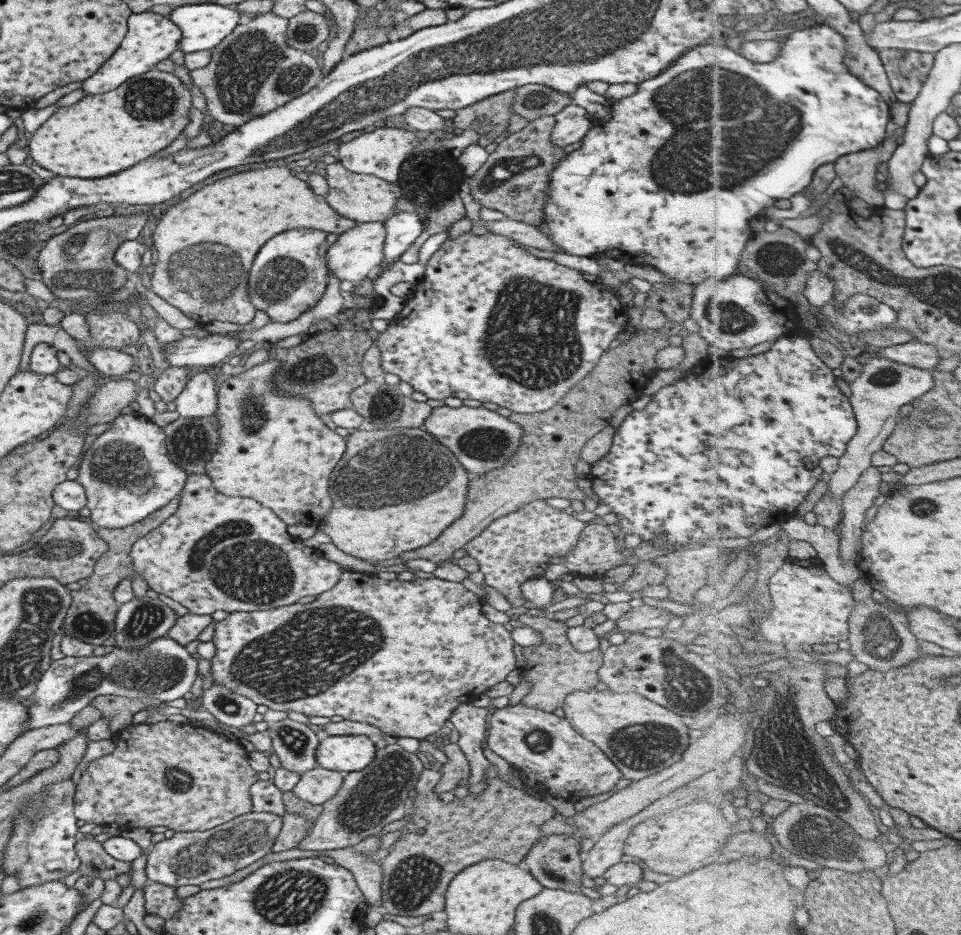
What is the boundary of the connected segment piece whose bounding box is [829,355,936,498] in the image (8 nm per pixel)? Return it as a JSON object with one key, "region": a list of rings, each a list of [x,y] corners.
{"region":[[[878,355],[864,364],[864,372],[850,386],[853,391],[853,406],[856,407],[859,419],[859,433],[851,440],[847,454],[840,457],[839,469],[831,477],[829,491],[840,498],[846,496],[846,492],[858,484],[862,474],[873,467],[874,454],[880,452],[888,438],[896,432],[896,426],[901,421],[902,408],[914,402],[916,398],[928,394],[936,386],[936,382],[932,369],[894,362],[890,358]]]}

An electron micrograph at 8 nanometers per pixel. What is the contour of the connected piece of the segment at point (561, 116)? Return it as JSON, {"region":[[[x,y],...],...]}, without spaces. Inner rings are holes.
{"region":[[[575,102],[565,106],[554,115],[555,125],[551,132],[551,142],[556,146],[568,146],[580,142],[591,129],[592,115]]]}

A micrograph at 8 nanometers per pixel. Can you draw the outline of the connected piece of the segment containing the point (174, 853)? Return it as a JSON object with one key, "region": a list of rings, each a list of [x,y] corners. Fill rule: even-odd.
{"region":[[[247,813],[241,815],[233,821],[229,821],[225,825],[221,825],[219,828],[215,828],[207,830],[207,831],[192,831],[192,832],[177,832],[171,838],[164,839],[158,843],[156,843],[149,850],[147,863],[145,866],[146,876],[149,878],[150,882],[164,884],[166,886],[186,886],[186,884],[194,884],[194,886],[199,886],[203,882],[208,882],[208,880],[218,880],[218,878],[224,878],[224,876],[230,876],[230,874],[234,874],[236,870],[240,870],[253,862],[256,862],[259,858],[266,856],[266,854],[270,854],[273,852],[271,849],[274,846],[276,837],[279,835],[279,831],[283,827],[283,816],[276,816],[276,814],[270,813]]]}

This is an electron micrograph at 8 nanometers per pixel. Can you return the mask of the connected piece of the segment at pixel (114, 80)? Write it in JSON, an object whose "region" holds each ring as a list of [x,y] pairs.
{"region":[[[148,10],[140,14],[132,13],[127,21],[127,33],[115,53],[90,78],[83,80],[79,89],[60,98],[56,102],[58,108],[70,106],[86,95],[114,90],[124,84],[125,80],[156,69],[158,62],[166,60],[174,50],[179,49],[182,33],[167,15],[154,14]]]}

